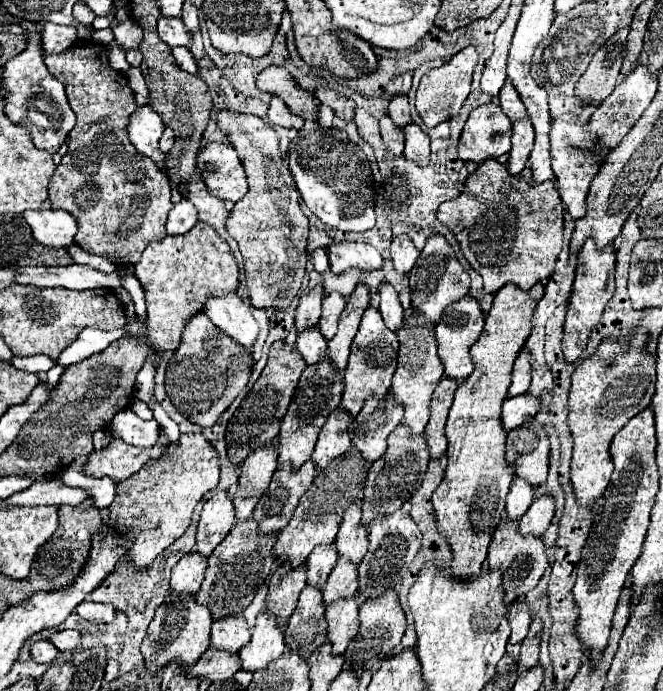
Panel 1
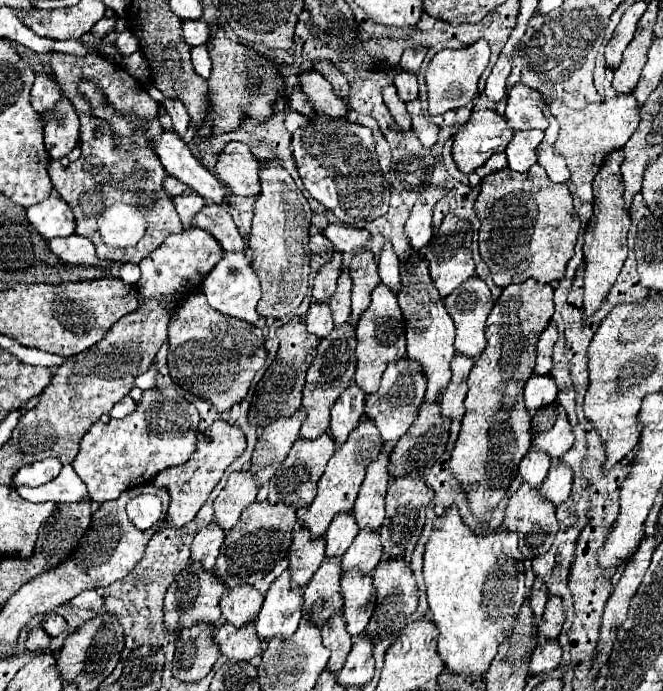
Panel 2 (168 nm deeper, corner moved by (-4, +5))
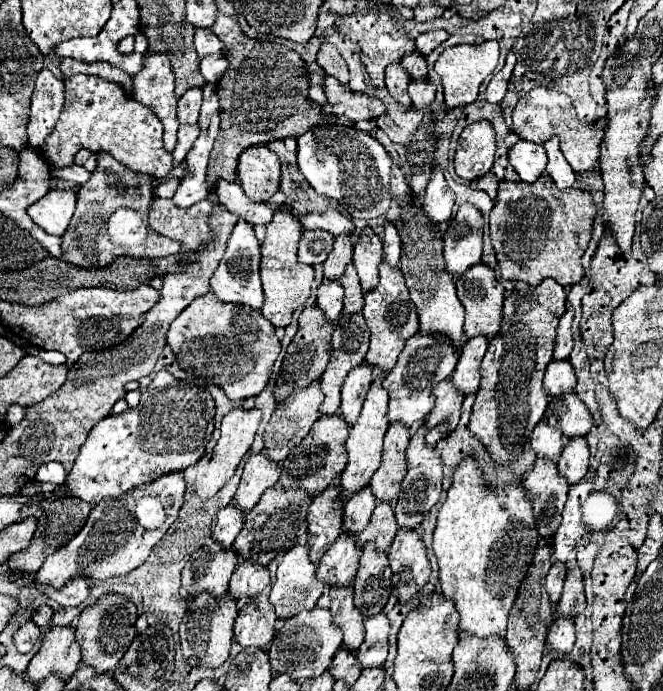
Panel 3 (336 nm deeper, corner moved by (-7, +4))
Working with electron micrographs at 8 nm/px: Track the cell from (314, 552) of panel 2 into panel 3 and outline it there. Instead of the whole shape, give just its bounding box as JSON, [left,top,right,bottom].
[308,479,344,563]

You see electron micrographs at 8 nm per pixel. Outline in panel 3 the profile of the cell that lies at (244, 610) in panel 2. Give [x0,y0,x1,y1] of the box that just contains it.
[230,561,270,599]

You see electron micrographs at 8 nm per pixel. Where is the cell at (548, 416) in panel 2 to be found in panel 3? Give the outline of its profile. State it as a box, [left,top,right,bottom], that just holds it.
[544,391,592,439]

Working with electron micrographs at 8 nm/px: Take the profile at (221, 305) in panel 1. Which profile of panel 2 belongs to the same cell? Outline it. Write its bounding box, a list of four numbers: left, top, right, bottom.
[201,252,261,324]

